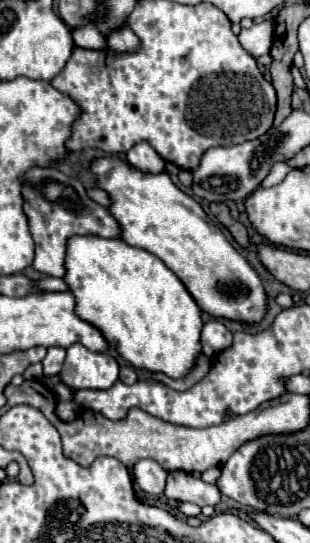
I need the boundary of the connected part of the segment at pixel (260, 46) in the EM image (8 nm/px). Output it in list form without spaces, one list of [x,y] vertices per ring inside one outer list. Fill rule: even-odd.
[[[263,20],[259,24],[253,24],[251,28],[241,28],[239,42],[253,58],[259,58],[271,50],[273,28],[273,20]]]

